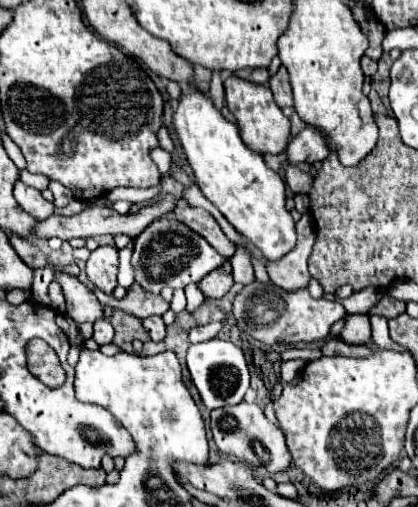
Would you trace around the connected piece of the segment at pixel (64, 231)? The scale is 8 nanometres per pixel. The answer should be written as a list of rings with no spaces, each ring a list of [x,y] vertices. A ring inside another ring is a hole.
[[[163,194],[163,198],[157,202],[157,204],[151,204],[151,206],[143,206],[141,210],[137,212],[129,212],[129,214],[117,214],[109,208],[101,208],[101,206],[87,206],[81,214],[77,216],[69,216],[69,218],[63,218],[63,216],[49,216],[47,220],[43,222],[37,222],[35,226],[35,234],[39,238],[51,238],[51,236],[59,236],[61,240],[71,240],[71,238],[93,238],[93,236],[103,236],[103,234],[111,234],[111,236],[117,236],[117,234],[127,234],[129,238],[137,238],[153,220],[159,220],[163,216],[167,216],[169,212],[173,212],[177,204],[177,198],[173,194]]]

